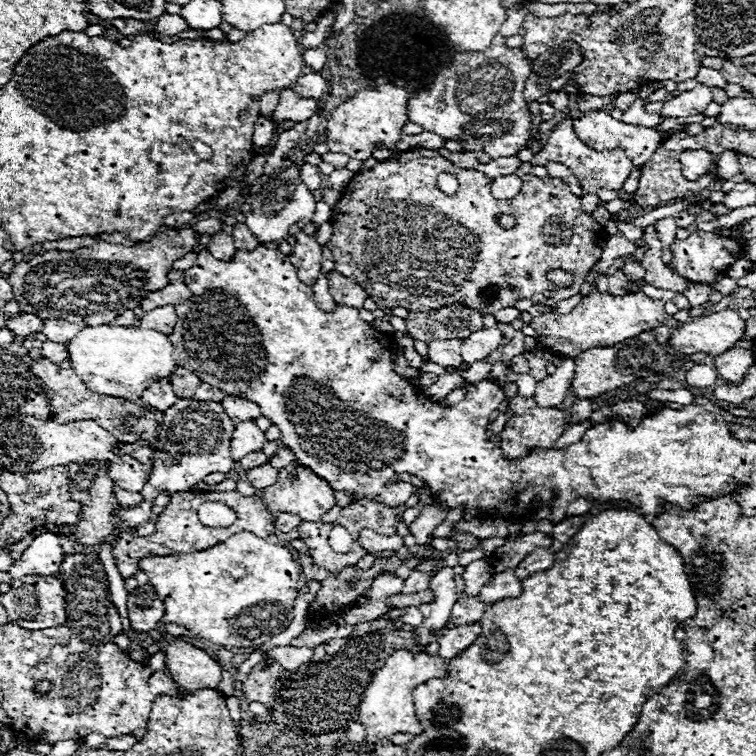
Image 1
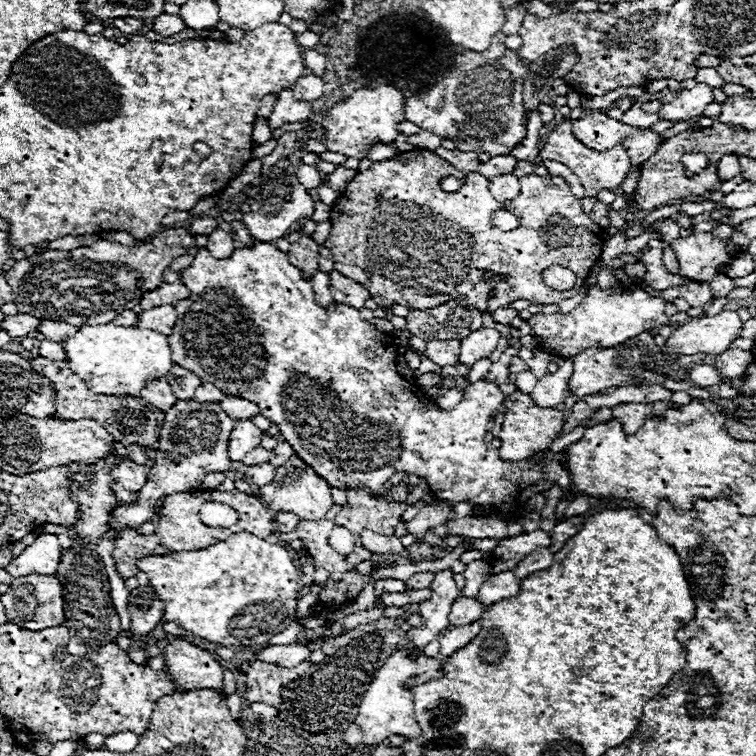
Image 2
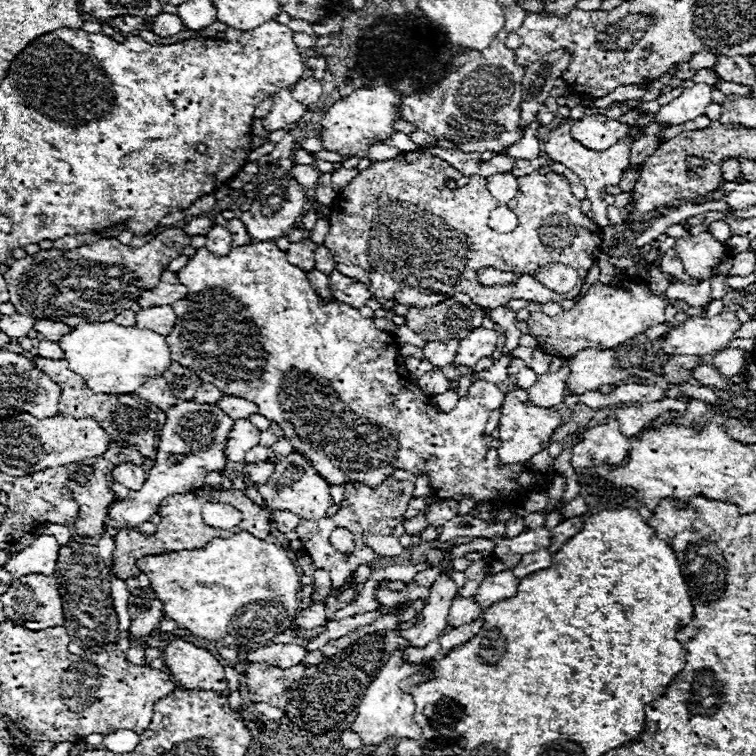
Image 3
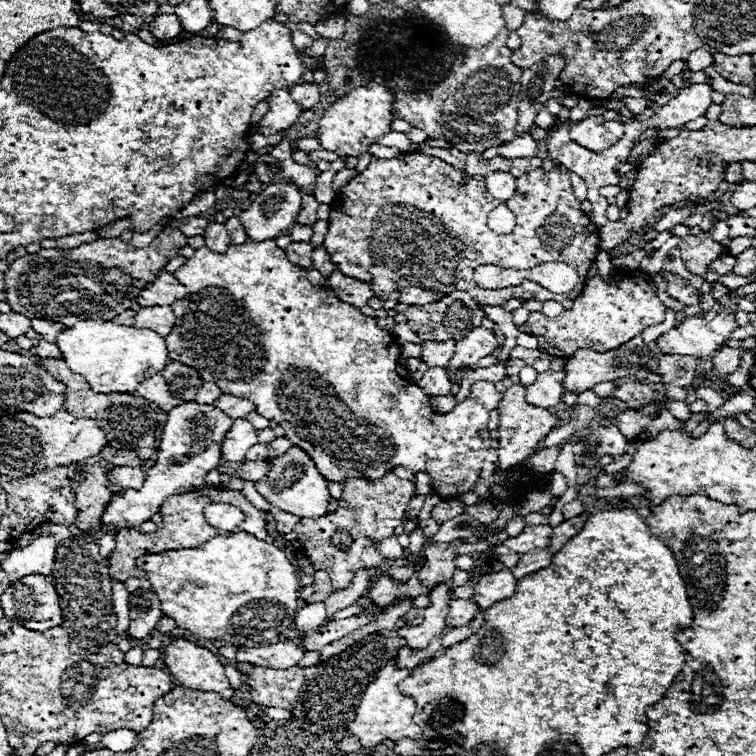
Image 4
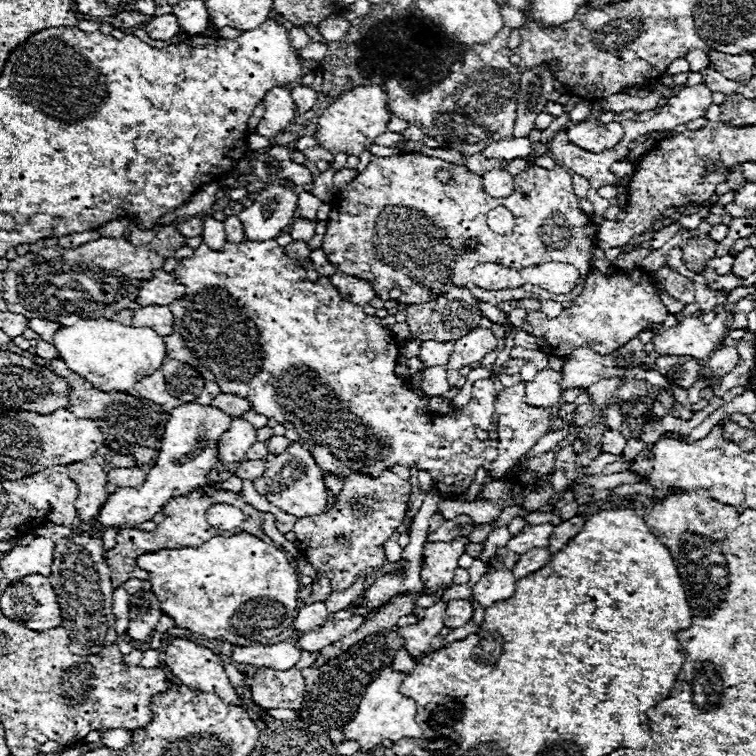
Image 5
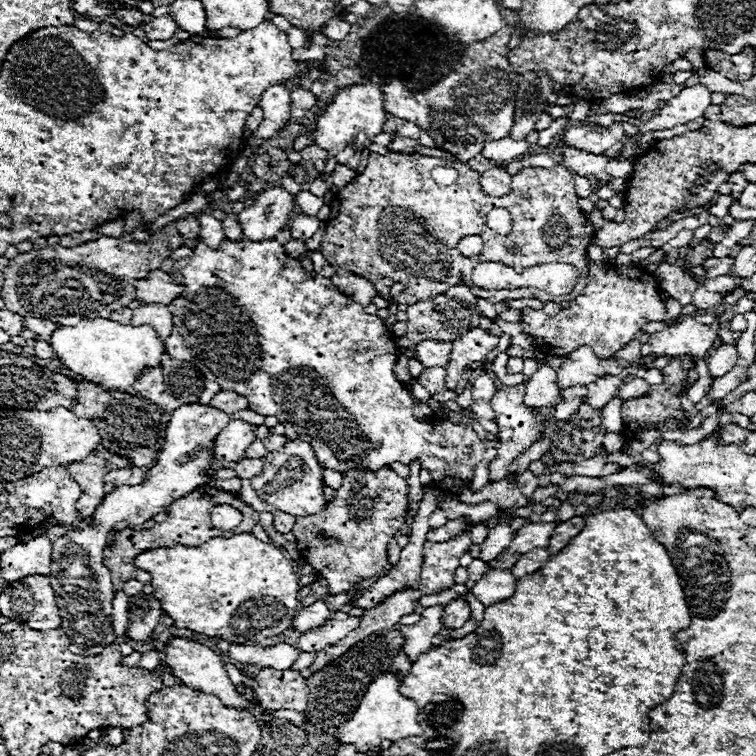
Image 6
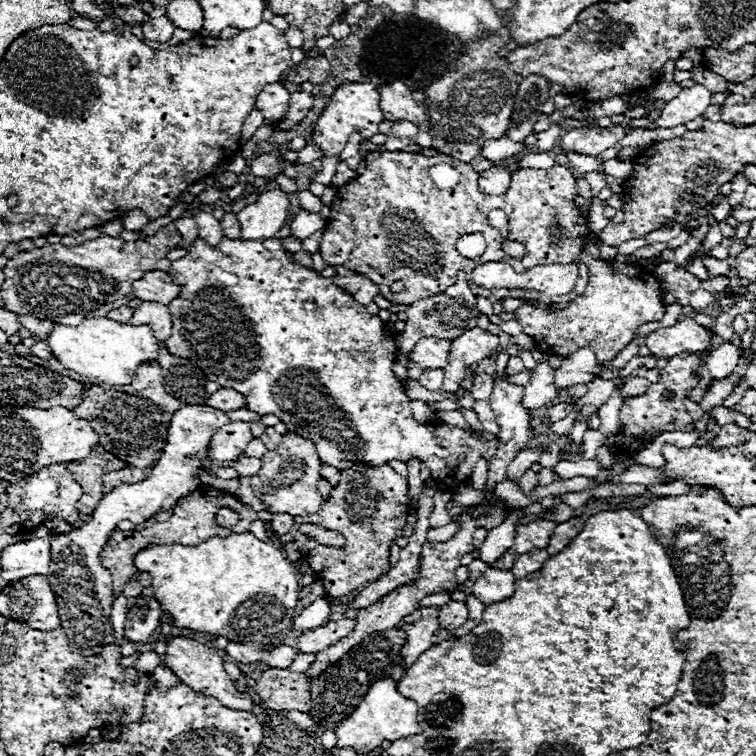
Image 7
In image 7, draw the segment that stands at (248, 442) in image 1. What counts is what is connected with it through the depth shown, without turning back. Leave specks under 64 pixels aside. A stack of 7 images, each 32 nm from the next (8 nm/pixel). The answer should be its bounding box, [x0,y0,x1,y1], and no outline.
[210,420,252,460]

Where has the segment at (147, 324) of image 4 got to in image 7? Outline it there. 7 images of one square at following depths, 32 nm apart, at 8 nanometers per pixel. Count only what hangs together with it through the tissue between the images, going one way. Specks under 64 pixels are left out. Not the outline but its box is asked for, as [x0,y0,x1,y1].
[130,302,172,342]

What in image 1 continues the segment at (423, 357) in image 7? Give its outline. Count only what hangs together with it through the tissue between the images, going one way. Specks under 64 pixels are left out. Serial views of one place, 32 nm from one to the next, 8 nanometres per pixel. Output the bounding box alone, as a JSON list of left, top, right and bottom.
[428,338,464,368]

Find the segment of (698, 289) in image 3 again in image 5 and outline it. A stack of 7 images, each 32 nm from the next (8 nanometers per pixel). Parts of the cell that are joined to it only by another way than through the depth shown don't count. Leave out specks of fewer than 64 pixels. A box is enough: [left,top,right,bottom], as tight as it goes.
[654,266,696,306]

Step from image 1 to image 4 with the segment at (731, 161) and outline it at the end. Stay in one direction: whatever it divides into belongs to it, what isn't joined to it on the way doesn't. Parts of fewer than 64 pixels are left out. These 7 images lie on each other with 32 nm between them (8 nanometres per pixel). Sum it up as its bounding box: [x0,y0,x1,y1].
[724,162,742,184]

